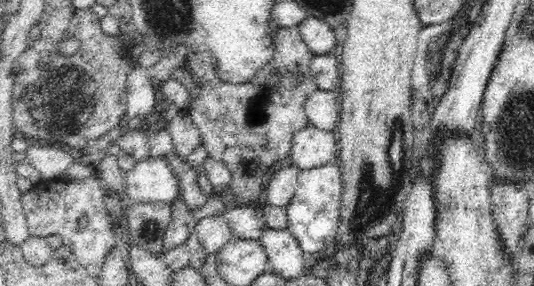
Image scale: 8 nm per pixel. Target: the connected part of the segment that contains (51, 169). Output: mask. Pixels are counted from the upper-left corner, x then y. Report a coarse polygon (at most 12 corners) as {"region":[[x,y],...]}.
{"region":[[29,146],[24,154],[45,181],[74,162],[69,150]]}

